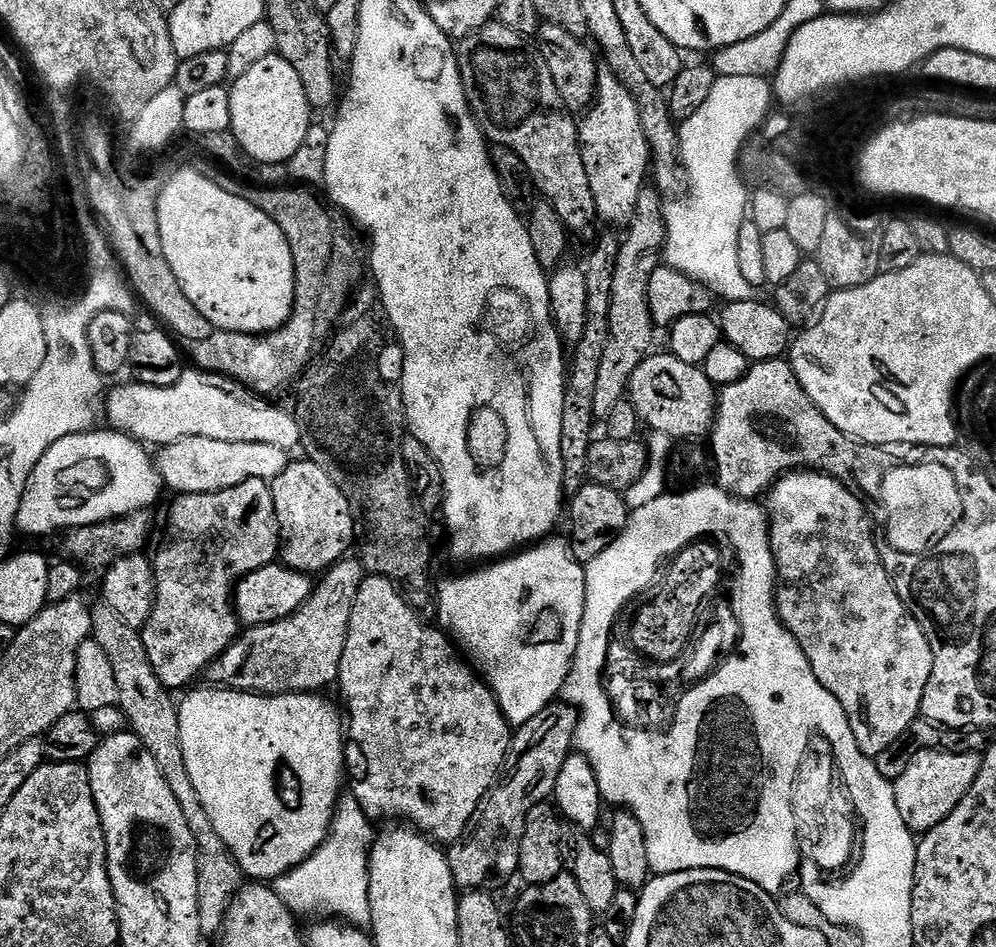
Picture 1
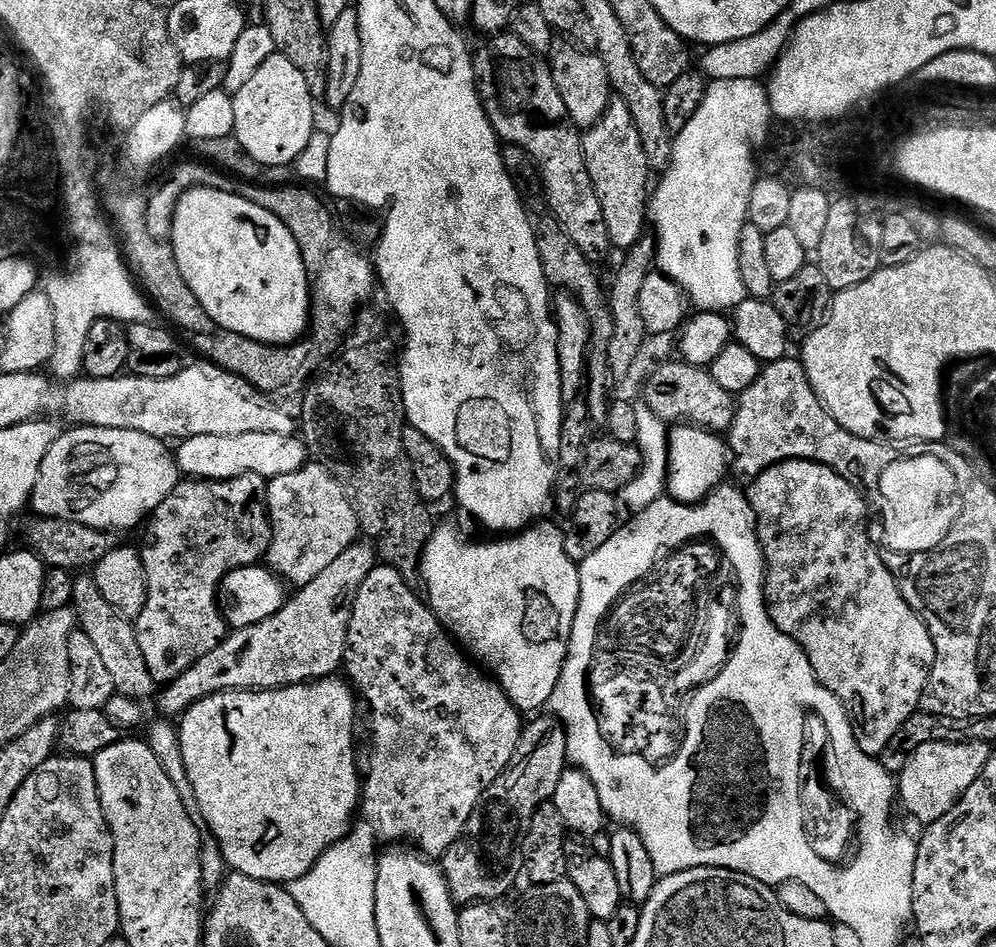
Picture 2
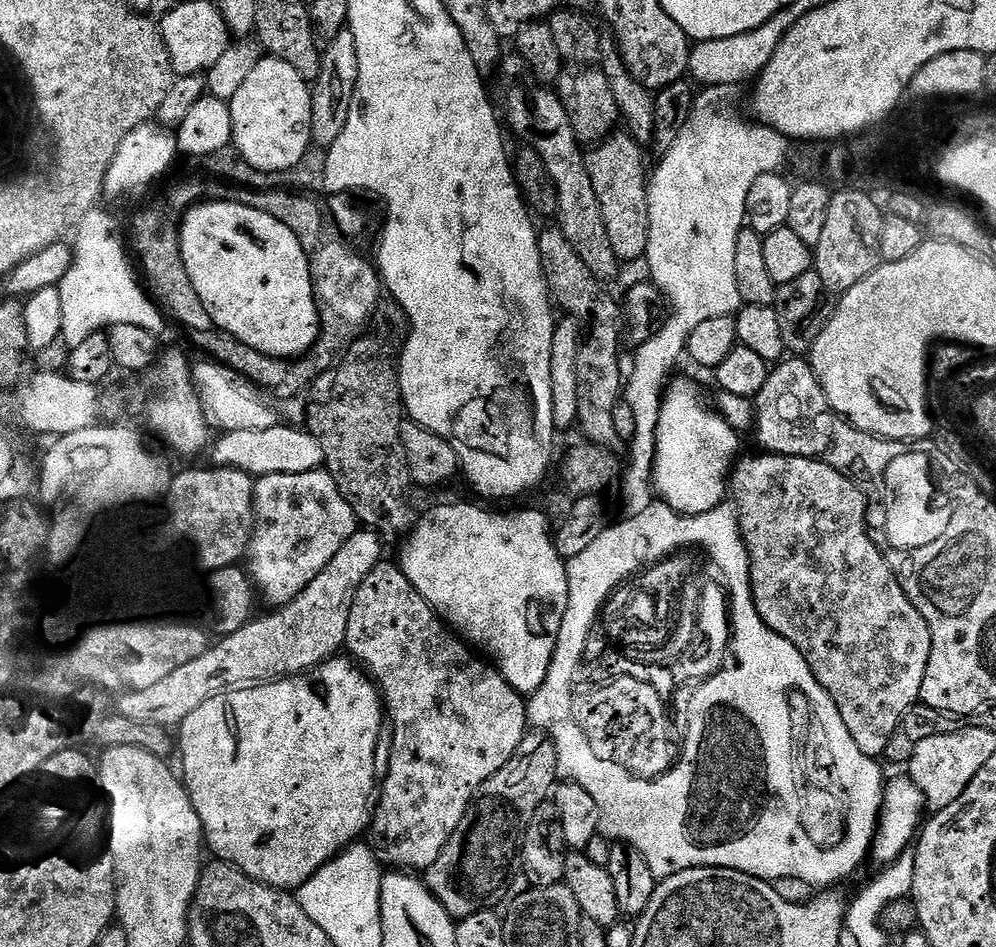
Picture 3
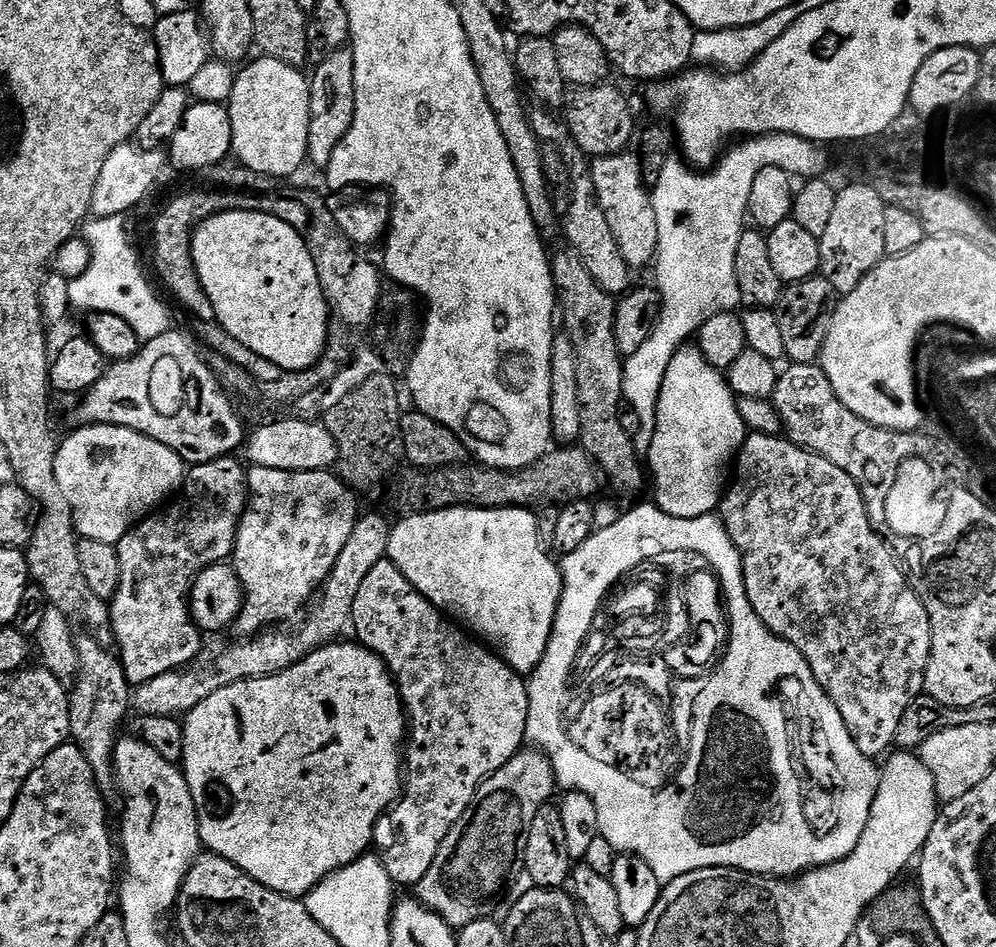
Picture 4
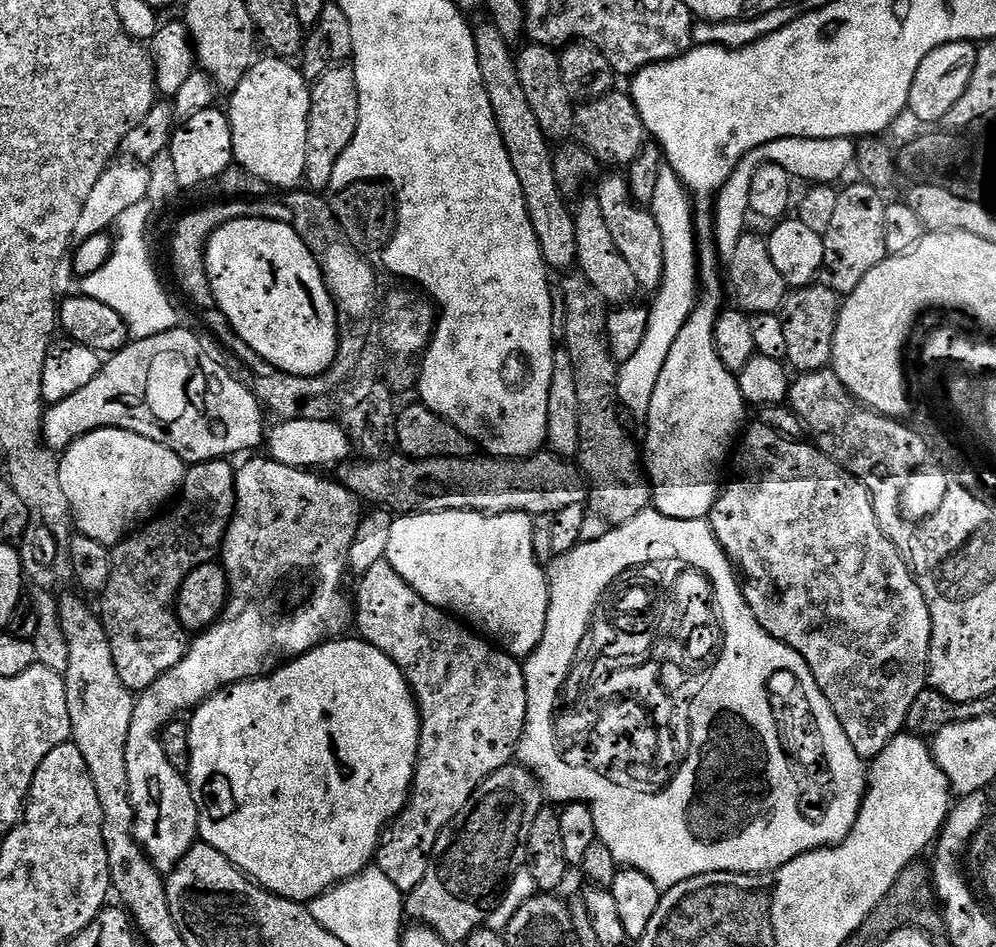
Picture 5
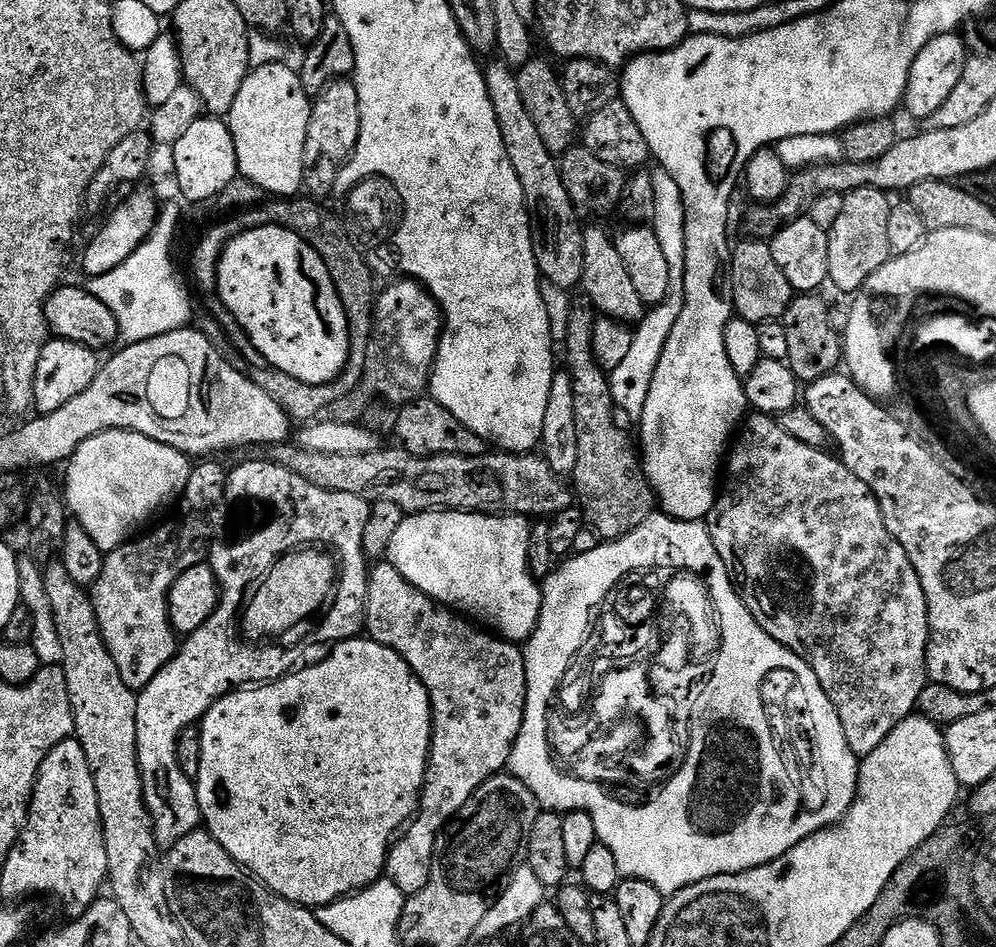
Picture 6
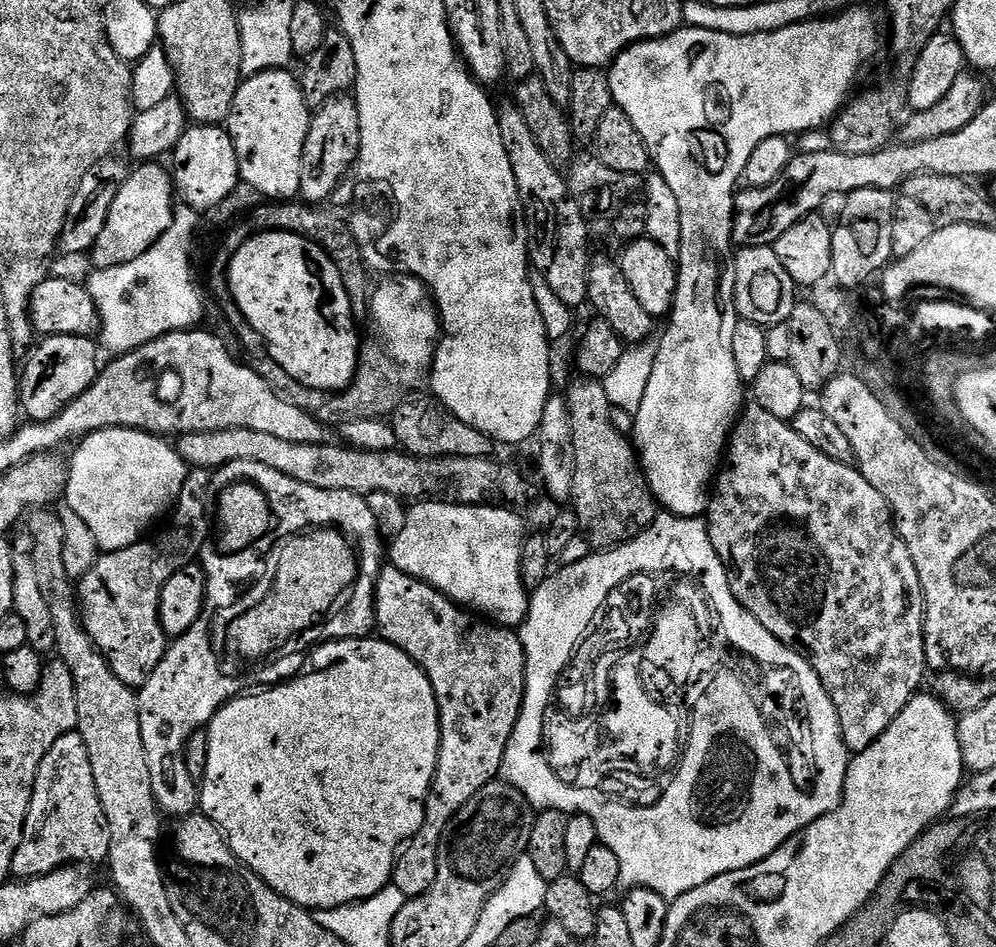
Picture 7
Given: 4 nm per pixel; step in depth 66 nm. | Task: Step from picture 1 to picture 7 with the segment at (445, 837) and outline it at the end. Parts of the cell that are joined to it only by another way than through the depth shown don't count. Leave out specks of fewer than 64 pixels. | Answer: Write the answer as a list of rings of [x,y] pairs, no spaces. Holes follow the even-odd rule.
[[[391,566],[385,567],[380,577],[380,586],[376,598],[375,631],[378,633],[379,639],[385,640],[388,644],[398,646],[398,650],[406,653],[426,673],[430,678],[430,686],[434,686],[434,694],[436,695],[438,710],[440,711],[440,757],[436,767],[436,777],[432,780],[432,791],[429,792],[428,800],[424,804],[426,806],[426,818],[422,822],[418,834],[413,836],[404,845],[399,855],[397,855],[396,868],[392,871],[391,887],[402,890],[404,897],[413,900],[422,894],[426,894],[426,890],[430,890],[438,878],[438,850],[440,849],[440,839],[448,823],[458,814],[458,810],[462,810],[462,806],[466,806],[466,802],[470,802],[470,798],[474,798],[474,794],[478,794],[478,790],[482,790],[482,786],[492,783],[493,780],[501,775],[506,746],[514,734],[514,726],[518,722],[520,711],[524,705],[524,644],[513,629],[503,627],[495,622],[489,622],[487,619],[461,608],[449,596],[442,595],[434,586],[430,586],[426,582],[422,582],[418,578],[414,578],[410,574],[406,574],[402,570]]]

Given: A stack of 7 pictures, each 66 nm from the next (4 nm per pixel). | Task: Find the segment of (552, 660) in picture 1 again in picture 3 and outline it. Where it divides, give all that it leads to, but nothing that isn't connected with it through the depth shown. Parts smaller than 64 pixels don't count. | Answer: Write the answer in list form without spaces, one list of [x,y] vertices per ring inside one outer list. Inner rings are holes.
[[[444,504],[441,508],[426,513],[421,520],[419,517],[403,544],[404,553],[401,554],[400,560],[398,559],[398,567],[404,571],[406,578],[414,586],[414,590],[418,590],[418,594],[422,594],[424,601],[435,610],[436,615],[449,628],[459,633],[469,645],[479,649],[500,671],[502,678],[506,678],[506,682],[514,686],[514,690],[518,690],[521,694],[531,694],[539,690],[542,682],[546,682],[546,674],[550,670],[552,655],[558,646],[558,634],[562,630],[562,618],[566,614],[568,605],[568,566],[558,554],[553,533],[550,531],[550,523],[543,511],[512,512],[507,516],[504,512],[487,512],[486,509],[479,508],[476,504]]]

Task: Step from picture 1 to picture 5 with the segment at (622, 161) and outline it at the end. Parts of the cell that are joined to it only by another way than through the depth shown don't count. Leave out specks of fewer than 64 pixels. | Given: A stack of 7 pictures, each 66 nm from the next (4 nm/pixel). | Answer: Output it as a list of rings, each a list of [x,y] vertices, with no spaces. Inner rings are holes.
[[[623,175],[608,176],[594,192],[595,199],[600,201],[602,218],[606,218],[606,227],[618,245],[622,258],[630,265],[634,278],[638,278],[638,286],[645,293],[655,293],[662,282],[664,273],[664,255],[662,254],[662,230],[658,230],[658,222],[652,217],[647,207],[641,206],[632,199],[630,186]]]

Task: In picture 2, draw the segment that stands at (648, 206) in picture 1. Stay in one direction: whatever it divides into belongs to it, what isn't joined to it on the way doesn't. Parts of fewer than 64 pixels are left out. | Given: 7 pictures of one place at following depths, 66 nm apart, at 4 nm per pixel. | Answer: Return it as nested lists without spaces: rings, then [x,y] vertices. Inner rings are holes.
[[[646,234],[633,248],[627,249],[624,261],[616,272],[616,281],[610,284],[610,307],[614,318],[614,336],[610,338],[608,347],[608,368],[612,372],[612,380],[624,380],[632,372],[640,351],[644,348],[646,333],[642,322],[642,310],[638,304],[639,295],[642,294],[642,282],[646,282],[646,274],[653,271],[656,263],[656,237]]]

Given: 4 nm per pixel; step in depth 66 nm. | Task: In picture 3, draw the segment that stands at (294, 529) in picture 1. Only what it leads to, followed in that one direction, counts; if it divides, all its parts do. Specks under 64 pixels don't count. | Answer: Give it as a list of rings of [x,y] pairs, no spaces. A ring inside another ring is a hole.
[[[326,470],[302,474],[270,474],[256,480],[254,527],[246,553],[246,571],[258,586],[261,597],[272,603],[273,609],[283,608],[299,594],[327,563],[342,549],[346,540],[358,530],[358,521],[350,502],[338,490],[332,475]]]

